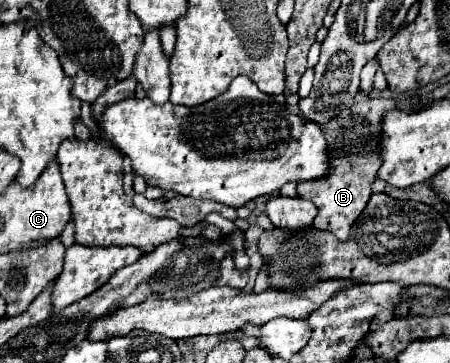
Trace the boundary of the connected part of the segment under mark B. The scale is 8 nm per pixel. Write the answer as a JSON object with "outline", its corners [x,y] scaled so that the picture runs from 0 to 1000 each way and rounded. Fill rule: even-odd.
{"outline":[[[807,253],[793,259],[789,270],[789,287],[776,298],[776,342],[784,342],[776,358],[753,358],[753,364],[731,364],[727,347],[718,347],[722,375],[731,386],[731,402],[736,402],[736,485],[718,490],[718,496],[691,496],[691,501],[664,501],[660,507],[660,529],[669,545],[678,551],[691,551],[704,573],[709,573],[709,590],[700,601],[700,628],[709,634],[722,634],[722,639],[740,639],[753,661],[771,661],[776,639],[780,639],[780,617],[798,601],[798,590],[807,584],[807,573],[816,567],[816,551],[824,545],[824,507],[833,501],[833,479],[838,479],[838,463],[847,457],[847,435],[842,435],[842,364],[847,364],[847,325],[860,303],[873,303],[873,298],[900,298],[904,287],[913,281],[878,281],[878,275],[856,275],[856,270],[820,270],[820,264],[807,264]]]}

